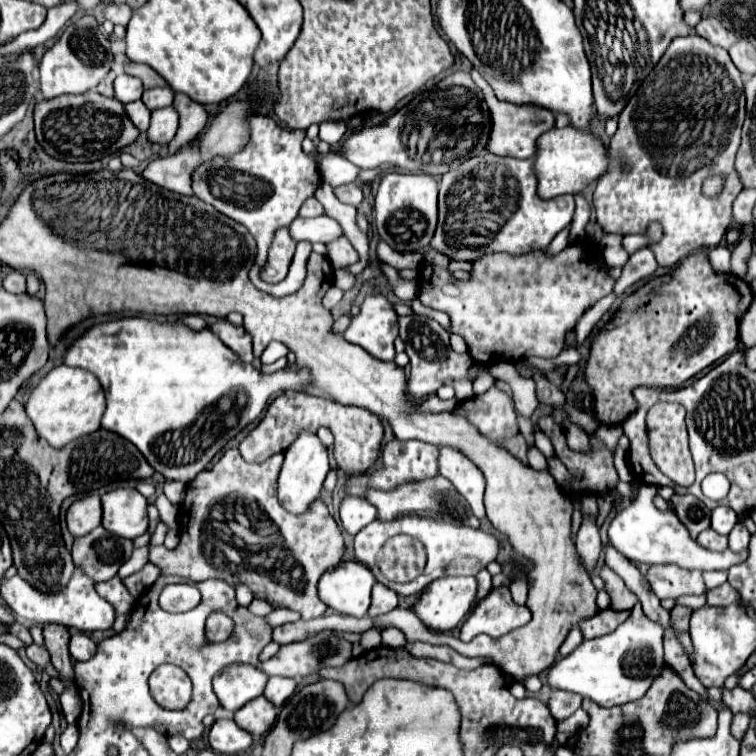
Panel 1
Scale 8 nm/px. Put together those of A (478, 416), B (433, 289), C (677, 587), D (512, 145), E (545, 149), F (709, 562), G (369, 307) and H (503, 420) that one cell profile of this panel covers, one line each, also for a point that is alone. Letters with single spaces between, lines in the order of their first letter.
A H
B
C
D
E
F
G

